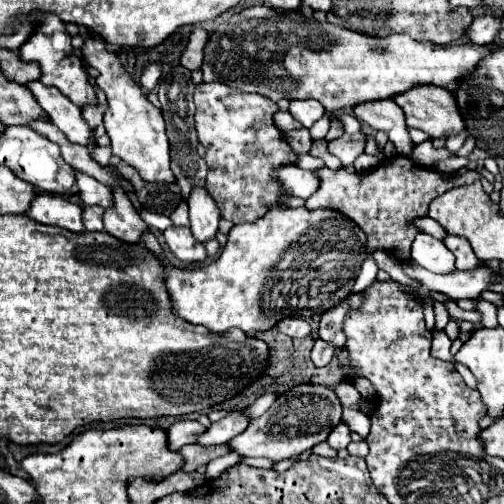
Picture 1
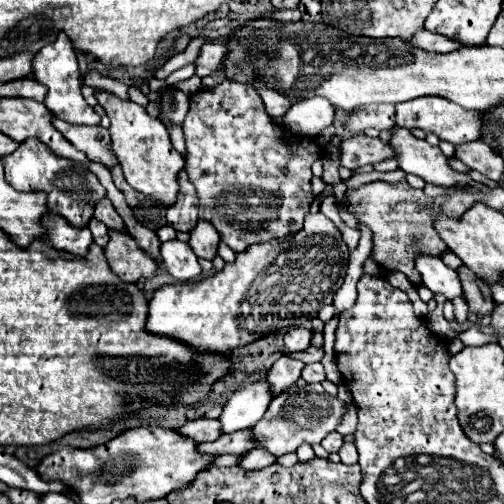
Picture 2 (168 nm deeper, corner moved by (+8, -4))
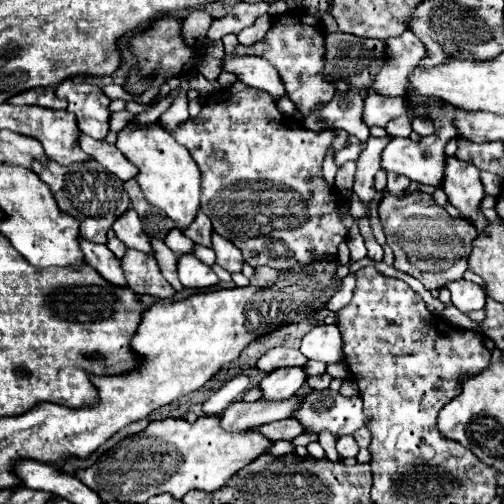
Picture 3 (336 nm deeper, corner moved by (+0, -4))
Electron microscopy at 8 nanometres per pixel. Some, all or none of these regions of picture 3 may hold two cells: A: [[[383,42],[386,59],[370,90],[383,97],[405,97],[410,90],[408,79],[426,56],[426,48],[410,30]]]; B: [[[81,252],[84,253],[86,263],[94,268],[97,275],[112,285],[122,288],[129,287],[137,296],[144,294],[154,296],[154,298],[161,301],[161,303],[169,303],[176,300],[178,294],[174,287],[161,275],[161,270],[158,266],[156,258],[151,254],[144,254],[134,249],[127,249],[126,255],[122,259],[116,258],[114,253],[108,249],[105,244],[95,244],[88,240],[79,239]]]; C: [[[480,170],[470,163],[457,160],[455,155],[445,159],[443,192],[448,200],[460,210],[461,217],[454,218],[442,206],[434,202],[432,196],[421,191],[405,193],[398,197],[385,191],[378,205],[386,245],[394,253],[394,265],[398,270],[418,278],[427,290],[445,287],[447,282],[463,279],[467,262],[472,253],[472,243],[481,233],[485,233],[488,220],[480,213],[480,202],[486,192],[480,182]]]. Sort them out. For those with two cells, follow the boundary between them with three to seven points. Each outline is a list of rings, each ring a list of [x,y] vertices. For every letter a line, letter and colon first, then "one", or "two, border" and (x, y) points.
A: one
B: two, border (121, 259), (121, 267), (128, 286)
C: two, border (460, 217), (464, 217), (479, 234)

